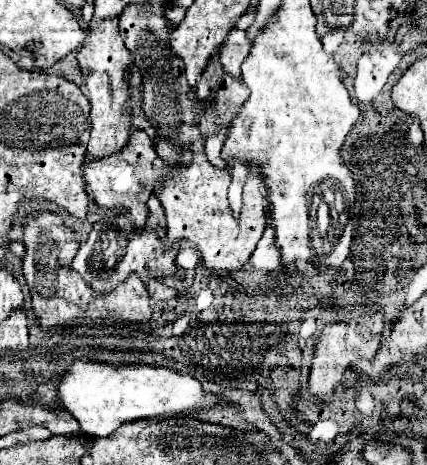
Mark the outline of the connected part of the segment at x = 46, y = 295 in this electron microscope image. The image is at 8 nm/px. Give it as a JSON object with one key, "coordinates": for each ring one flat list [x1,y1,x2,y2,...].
{"coordinates":[[43,211,27,217,23,227,25,237,25,259,23,259,23,275,27,279,33,313,39,319,43,329,63,325,63,327,95,327,95,325,113,325,113,323,147,323,151,321,151,297,145,289,143,279,131,275,125,283,121,283,111,295,95,295,83,279,71,271,71,261,79,249,75,241,77,233,63,225,63,219,55,213]]}

